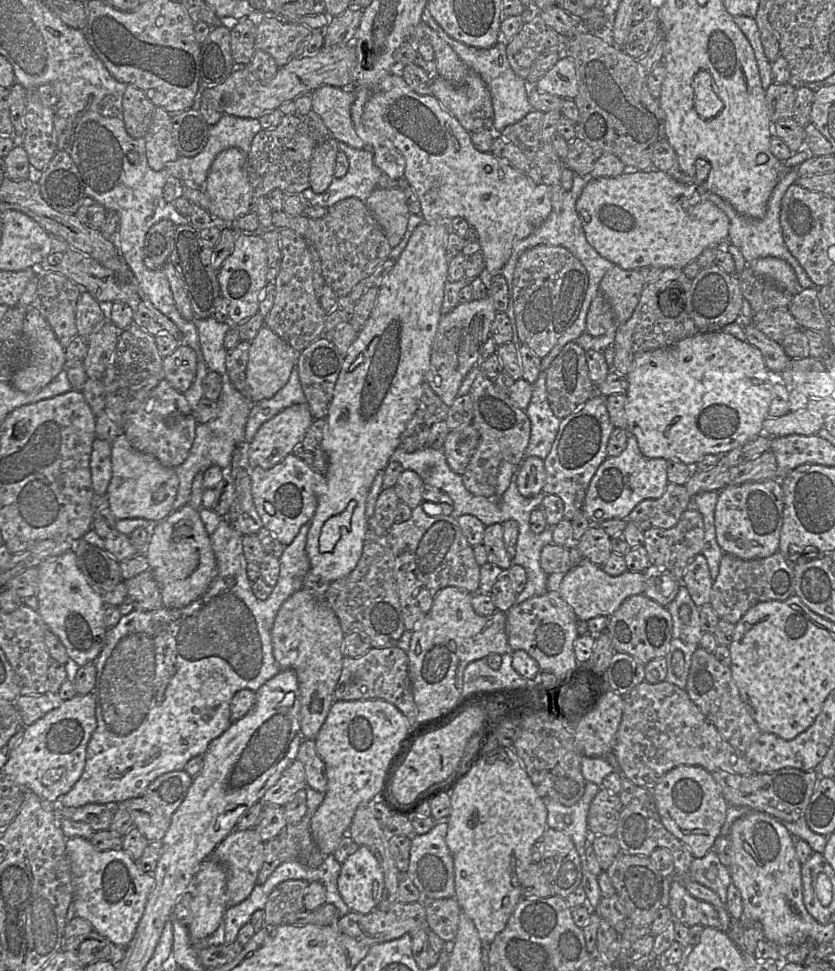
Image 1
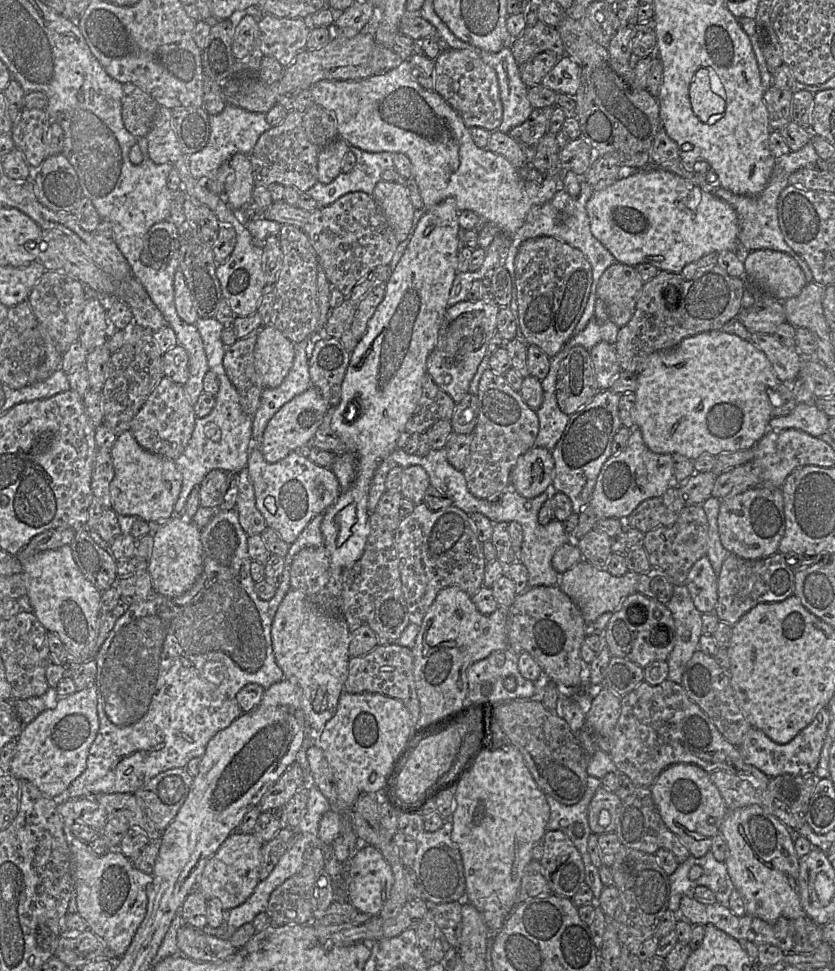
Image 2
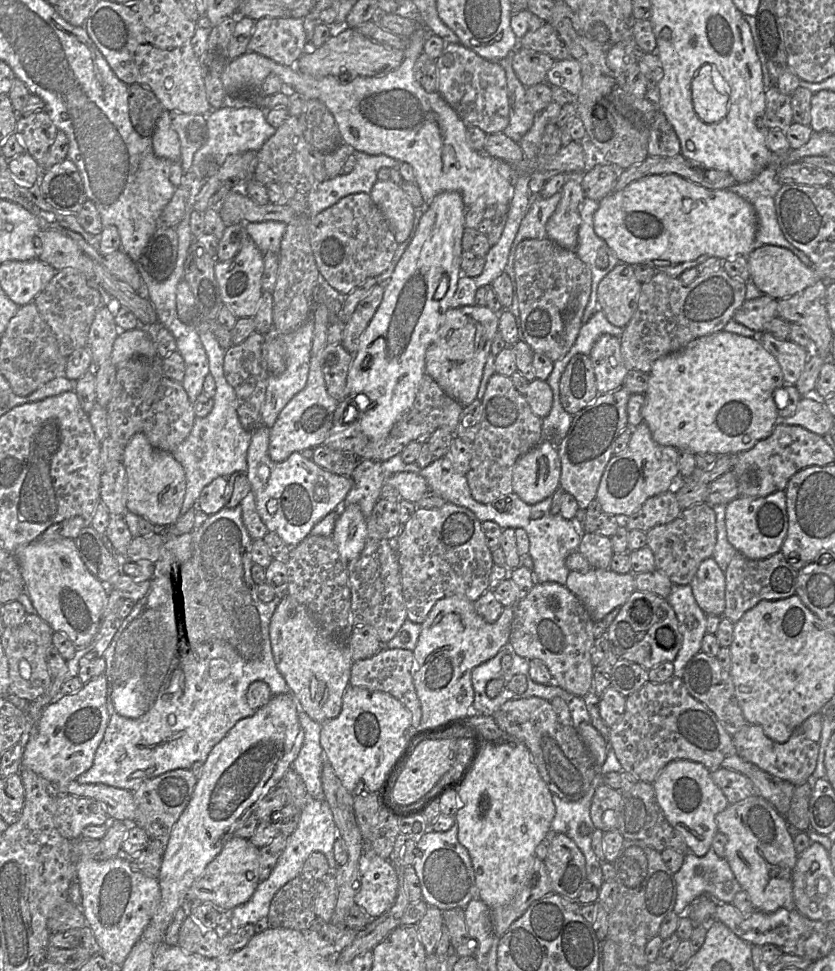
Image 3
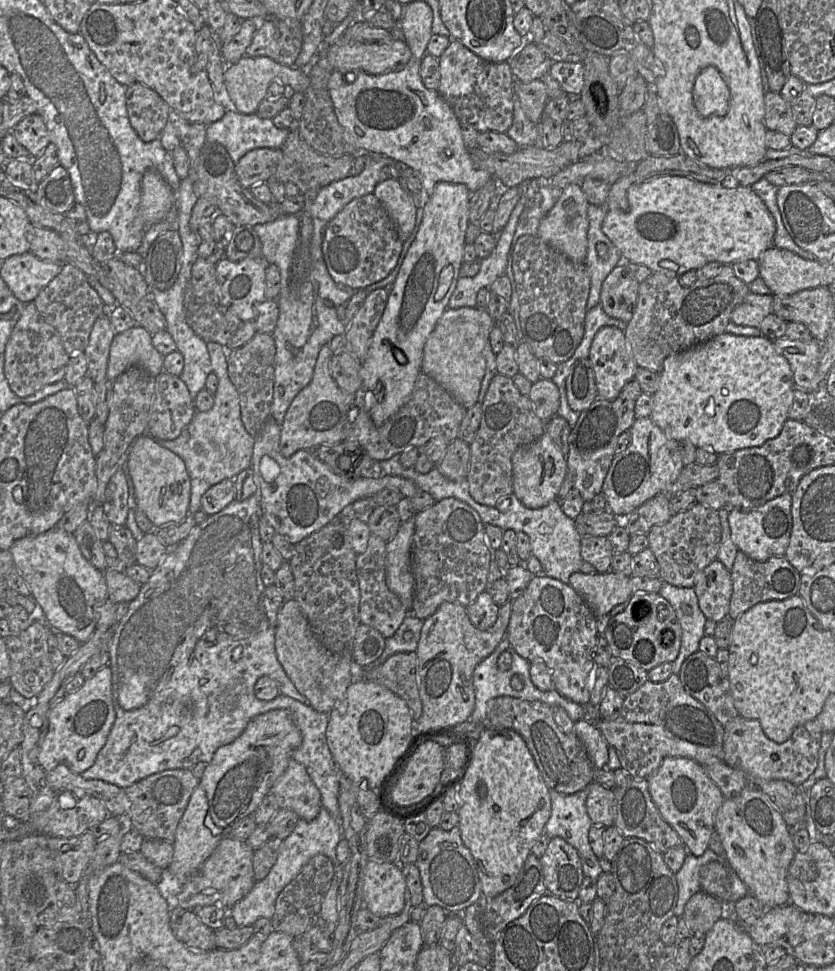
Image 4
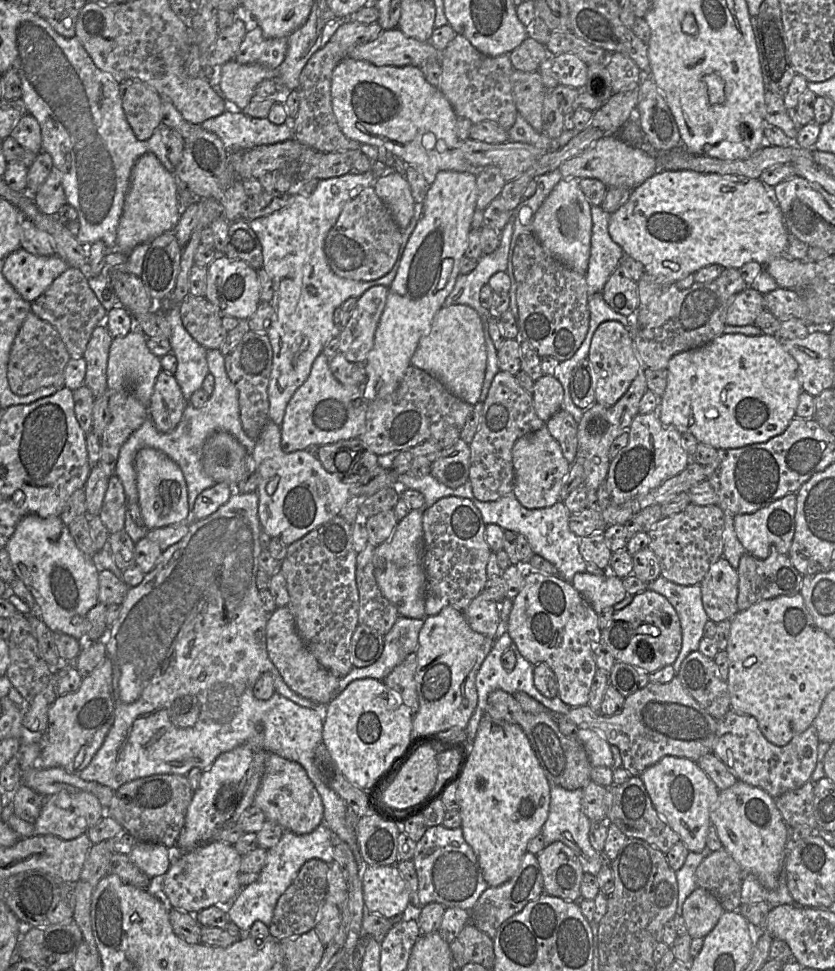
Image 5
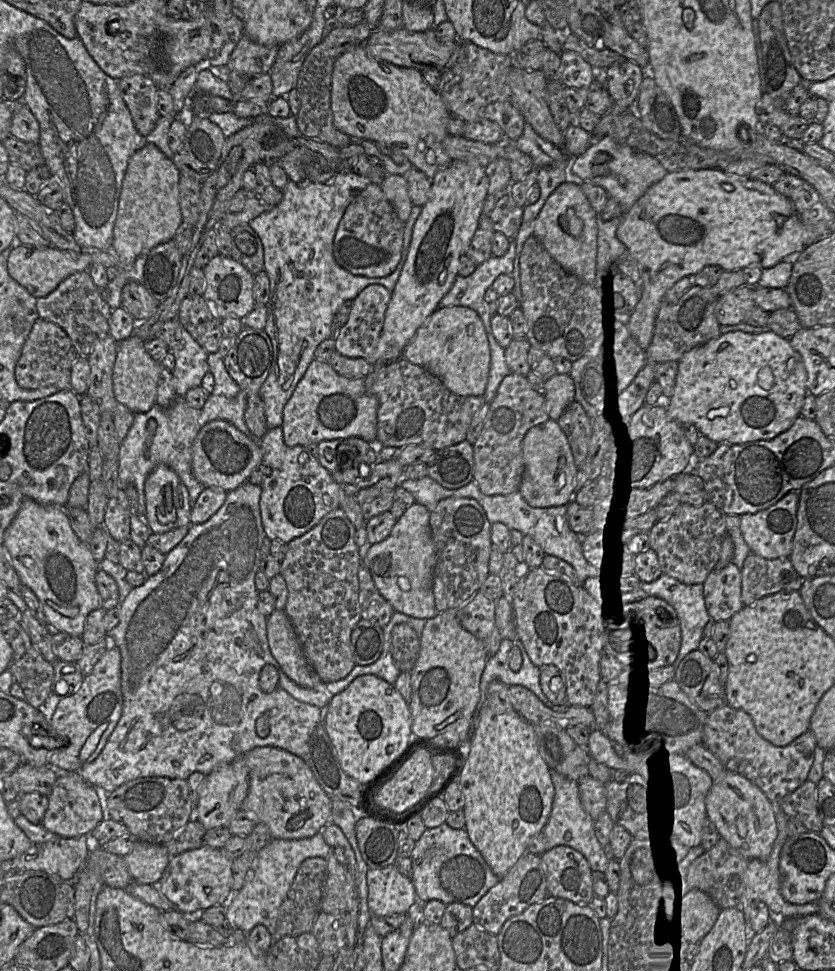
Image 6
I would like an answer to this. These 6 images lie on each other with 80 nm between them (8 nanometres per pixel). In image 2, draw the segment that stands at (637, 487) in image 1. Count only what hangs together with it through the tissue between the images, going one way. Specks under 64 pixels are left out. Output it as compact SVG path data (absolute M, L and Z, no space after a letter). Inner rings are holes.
M633 425L629 428L630 437L625 449L615 455L611 455L602 465L597 477L589 504L592 506L597 519L628 517L634 509L644 500L663 495L671 486L678 485L674 481L672 454L657 454L652 452L644 443L641 430Z

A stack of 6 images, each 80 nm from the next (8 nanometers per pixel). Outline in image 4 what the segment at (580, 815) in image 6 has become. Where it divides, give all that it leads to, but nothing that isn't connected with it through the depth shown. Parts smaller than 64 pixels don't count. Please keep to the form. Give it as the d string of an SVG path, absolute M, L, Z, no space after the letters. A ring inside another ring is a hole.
M590 784L574 794L563 794L549 789L552 809L550 818L544 827L544 833L551 839L561 837L572 845L579 854L584 875L598 880L602 873L602 868L599 858L595 855L589 843L589 830L593 825L586 808L586 799L589 791Z

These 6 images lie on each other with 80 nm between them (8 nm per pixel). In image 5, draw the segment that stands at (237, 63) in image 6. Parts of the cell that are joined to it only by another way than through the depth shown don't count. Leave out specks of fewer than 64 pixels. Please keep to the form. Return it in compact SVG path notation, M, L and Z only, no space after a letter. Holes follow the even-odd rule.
M260 26L246 33L234 59L239 64L261 64L277 69L284 61L288 38L266 38Z

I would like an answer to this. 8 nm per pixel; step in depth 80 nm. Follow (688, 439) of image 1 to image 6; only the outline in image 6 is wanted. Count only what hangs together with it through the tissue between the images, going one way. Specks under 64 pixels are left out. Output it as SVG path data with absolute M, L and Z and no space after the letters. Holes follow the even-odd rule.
M765 330L760 334L749 334L742 331L721 334L717 338L684 353L677 363L678 371L674 391L672 396L666 401L667 416L670 420L677 422L681 426L694 426L698 430L700 436L707 437L717 443L718 446L720 444L741 445L775 438L779 434L787 431L800 416L805 397L808 394L807 371L800 354L792 348L788 339L784 339L769 330ZM790 359L795 361L794 370L791 374L787 370L787 363Z

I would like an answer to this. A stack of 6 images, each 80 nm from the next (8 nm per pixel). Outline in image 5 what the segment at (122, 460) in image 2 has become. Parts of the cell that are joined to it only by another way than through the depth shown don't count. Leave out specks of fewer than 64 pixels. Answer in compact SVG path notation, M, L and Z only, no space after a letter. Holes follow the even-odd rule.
M145 447L135 458L138 500L148 530L176 525L190 520L188 487L179 465L165 453Z

